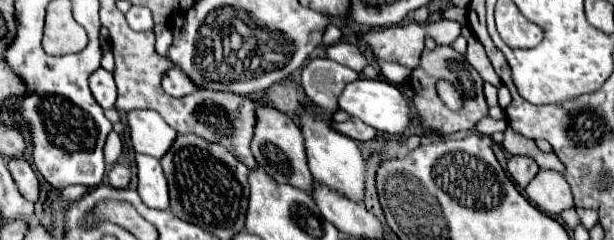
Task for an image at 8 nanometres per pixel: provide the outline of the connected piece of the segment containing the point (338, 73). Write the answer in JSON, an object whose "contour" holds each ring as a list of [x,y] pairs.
{"contour":[[[315,58],[305,64],[301,74],[301,84],[307,98],[325,114],[337,112],[337,96],[345,82],[361,78],[355,70],[349,70],[343,64],[337,64],[327,58]]]}

